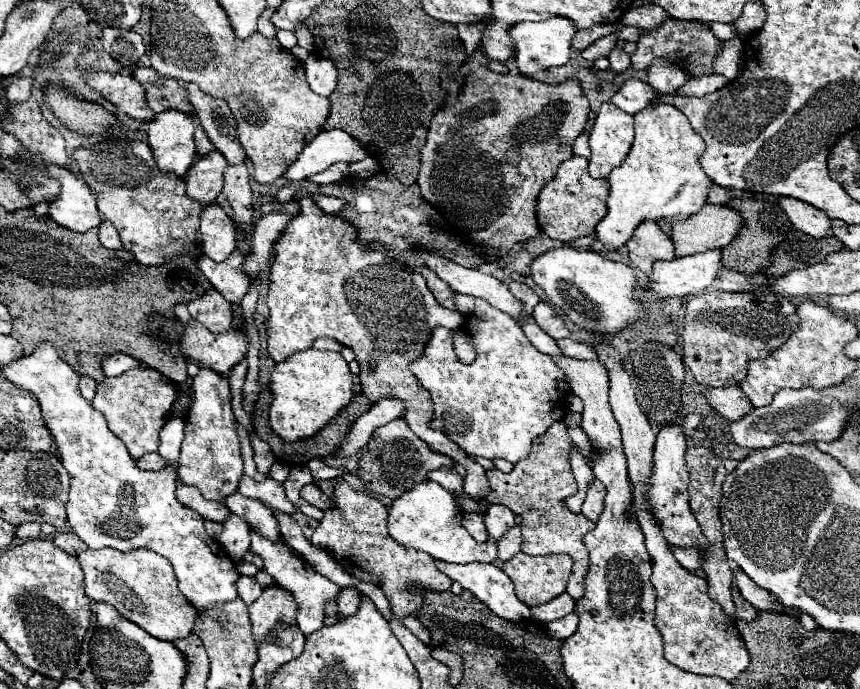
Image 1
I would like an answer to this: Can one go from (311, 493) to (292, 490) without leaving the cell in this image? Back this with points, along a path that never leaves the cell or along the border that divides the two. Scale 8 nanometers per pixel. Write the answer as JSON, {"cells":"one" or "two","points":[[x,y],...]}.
{"cells":"two","points":[[315,482],[306,484],[301,489],[300,494],[307,503],[324,512]]}

